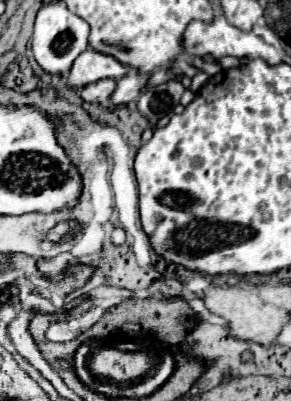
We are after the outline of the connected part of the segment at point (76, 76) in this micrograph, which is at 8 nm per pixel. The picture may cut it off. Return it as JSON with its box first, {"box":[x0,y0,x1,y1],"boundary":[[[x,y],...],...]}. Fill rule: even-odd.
{"box":[67,48,129,90],"boundary":[[[87,48],[73,62],[67,84],[75,90],[81,90],[87,84],[103,80],[103,78],[119,80],[127,72],[129,72],[129,68],[125,68],[123,64],[117,64],[117,60],[113,60],[113,56],[101,56],[101,52],[93,52],[91,48]]]}

